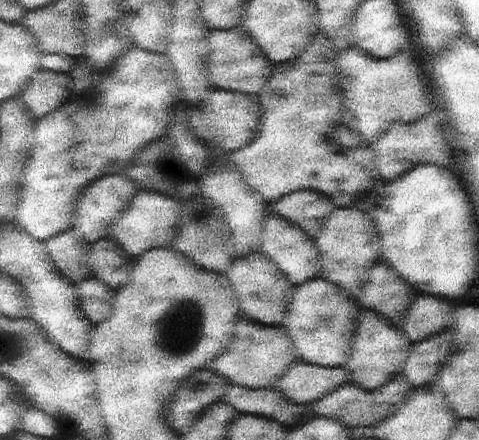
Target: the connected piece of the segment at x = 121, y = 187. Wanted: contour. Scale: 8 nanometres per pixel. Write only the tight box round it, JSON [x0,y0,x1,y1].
[74,174,140,243]

